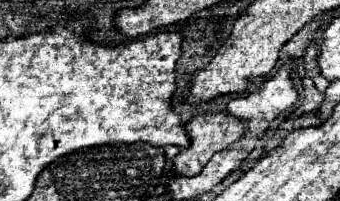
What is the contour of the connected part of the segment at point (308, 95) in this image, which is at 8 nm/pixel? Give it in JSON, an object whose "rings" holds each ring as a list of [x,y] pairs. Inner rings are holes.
{"rings":[[[304,78],[304,92],[302,92],[302,104],[296,108],[294,114],[290,114],[288,118],[294,118],[302,112],[316,112],[320,106],[322,106],[322,100],[324,100],[324,94],[321,94],[314,88],[314,82],[310,78]]]}

